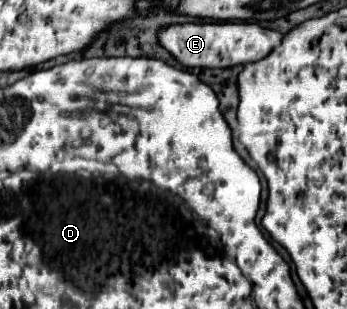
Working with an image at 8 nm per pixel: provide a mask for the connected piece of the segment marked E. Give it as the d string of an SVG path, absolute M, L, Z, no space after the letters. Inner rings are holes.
M190 22L190 24L174 24L170 28L160 30L160 44L176 56L176 60L184 66L200 66L200 68L230 68L236 64L258 62L274 50L284 38L284 34L276 30L262 28L250 22Z

